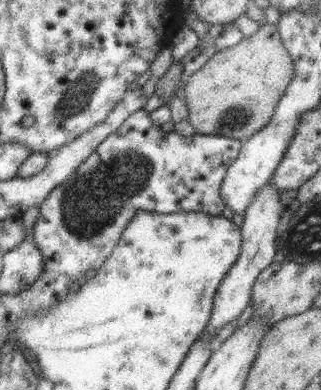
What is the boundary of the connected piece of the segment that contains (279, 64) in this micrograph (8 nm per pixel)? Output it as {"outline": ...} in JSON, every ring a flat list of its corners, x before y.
{"outline":[[271,24,260,25,250,37,243,37,228,49,220,49,183,81,183,99,187,107,187,120,195,133,225,135,237,140,246,140,260,131,274,115,274,110,282,97,288,82,293,78,292,58,282,47,276,27]]}

